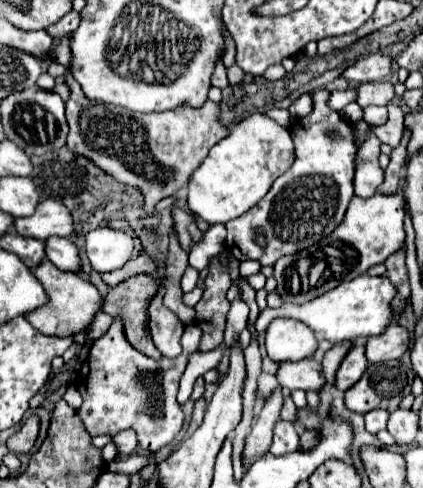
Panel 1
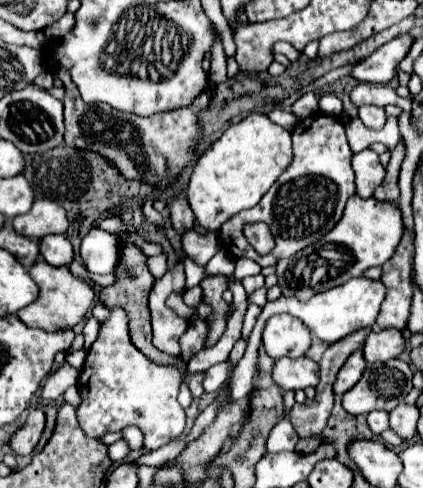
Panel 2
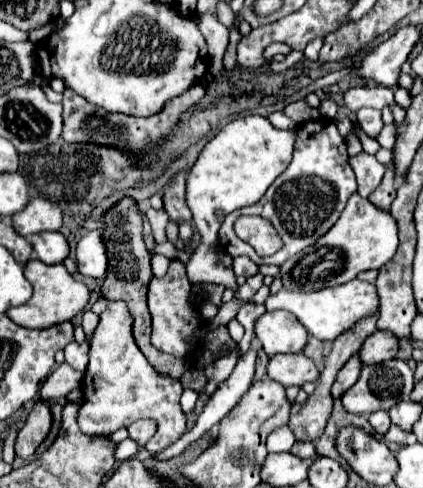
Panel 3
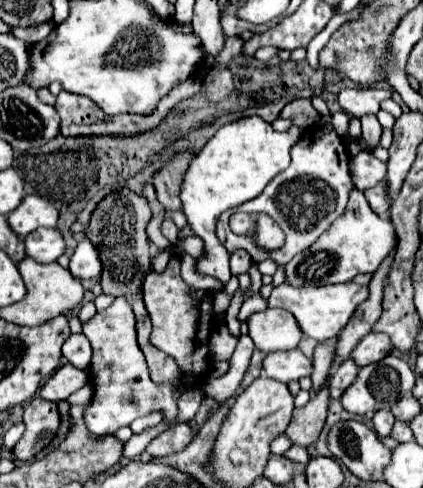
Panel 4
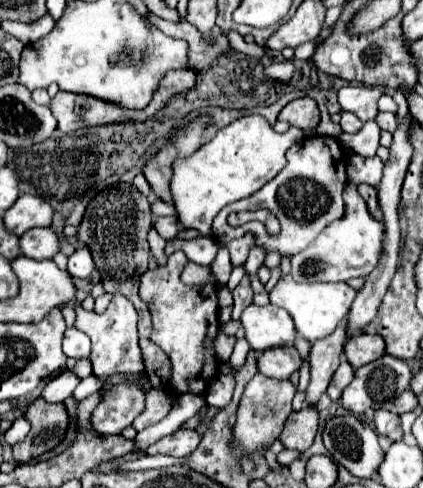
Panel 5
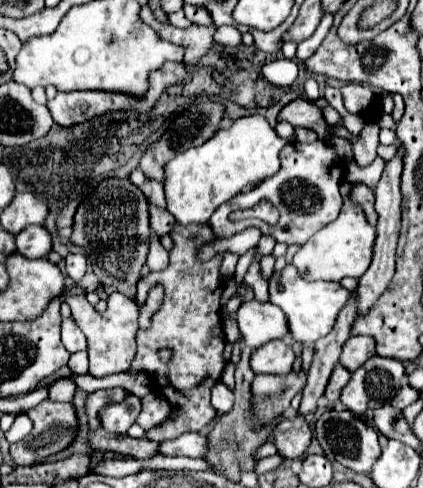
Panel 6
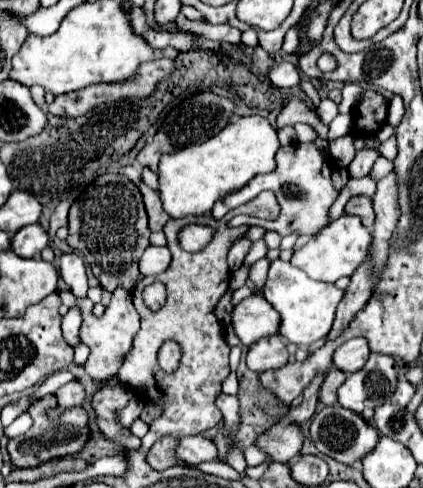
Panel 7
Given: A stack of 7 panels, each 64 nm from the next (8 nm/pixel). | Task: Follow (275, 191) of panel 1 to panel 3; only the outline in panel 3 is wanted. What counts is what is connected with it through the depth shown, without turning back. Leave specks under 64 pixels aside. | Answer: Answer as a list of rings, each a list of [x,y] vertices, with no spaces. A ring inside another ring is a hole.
[[[322,118],[316,122],[302,124],[302,126],[298,126],[298,138],[294,144],[294,158],[292,158],[290,166],[284,170],[284,174],[280,174],[270,184],[266,194],[256,204],[236,210],[238,216],[248,214],[248,216],[268,218],[274,224],[274,228],[278,230],[278,234],[284,238],[284,248],[280,252],[276,252],[274,256],[266,256],[266,258],[258,256],[250,244],[246,244],[244,240],[240,240],[234,234],[232,224],[234,224],[236,216],[232,216],[232,218],[226,216],[226,220],[222,222],[220,246],[230,256],[246,254],[258,266],[260,264],[280,266],[280,264],[284,264],[284,260],[302,252],[306,246],[314,244],[322,234],[326,234],[334,226],[334,222],[340,218],[348,198],[354,192],[356,192],[356,178],[354,178],[354,172],[348,164],[346,140],[338,134],[332,120]],[[312,218],[314,218],[314,222],[312,222]]]

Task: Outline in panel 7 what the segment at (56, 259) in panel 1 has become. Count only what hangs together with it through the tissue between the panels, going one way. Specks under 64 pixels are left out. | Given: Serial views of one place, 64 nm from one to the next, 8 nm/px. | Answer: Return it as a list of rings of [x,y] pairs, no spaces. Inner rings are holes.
[[[38,224],[20,228],[12,236],[12,250],[22,258],[34,258],[48,246],[48,234]]]

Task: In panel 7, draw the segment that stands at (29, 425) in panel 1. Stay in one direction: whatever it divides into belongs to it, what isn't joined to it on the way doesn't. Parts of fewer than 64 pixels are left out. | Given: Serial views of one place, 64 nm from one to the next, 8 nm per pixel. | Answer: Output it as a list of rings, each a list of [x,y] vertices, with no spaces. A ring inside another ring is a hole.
[[[44,396],[42,400],[32,404],[28,408],[28,412],[34,420],[32,428],[24,436],[8,440],[8,454],[10,454],[10,460],[16,468],[34,468],[34,466],[48,462],[48,460],[54,460],[54,458],[76,456],[88,444],[90,426],[88,426],[88,412],[84,408],[70,408],[64,412],[64,416],[60,420],[48,420],[46,410],[50,410],[50,408],[56,408],[54,396]],[[78,430],[80,430],[80,438],[78,438]]]

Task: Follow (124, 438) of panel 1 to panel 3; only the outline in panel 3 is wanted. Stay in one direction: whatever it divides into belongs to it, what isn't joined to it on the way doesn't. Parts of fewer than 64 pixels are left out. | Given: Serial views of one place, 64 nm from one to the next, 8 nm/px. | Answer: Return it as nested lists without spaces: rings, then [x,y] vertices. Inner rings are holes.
[[[138,420],[128,426],[128,432],[130,438],[134,438],[136,442],[140,442],[140,446],[144,446],[150,440],[150,436],[156,432],[156,420]]]

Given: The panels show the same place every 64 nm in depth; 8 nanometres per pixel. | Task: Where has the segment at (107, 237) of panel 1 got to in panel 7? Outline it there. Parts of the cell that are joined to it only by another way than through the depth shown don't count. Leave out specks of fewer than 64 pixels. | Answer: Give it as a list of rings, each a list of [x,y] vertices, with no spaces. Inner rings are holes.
[[[62,254],[60,258],[60,278],[62,282],[72,290],[76,298],[86,298],[88,292],[88,278],[86,278],[86,268],[84,262],[78,254]]]

